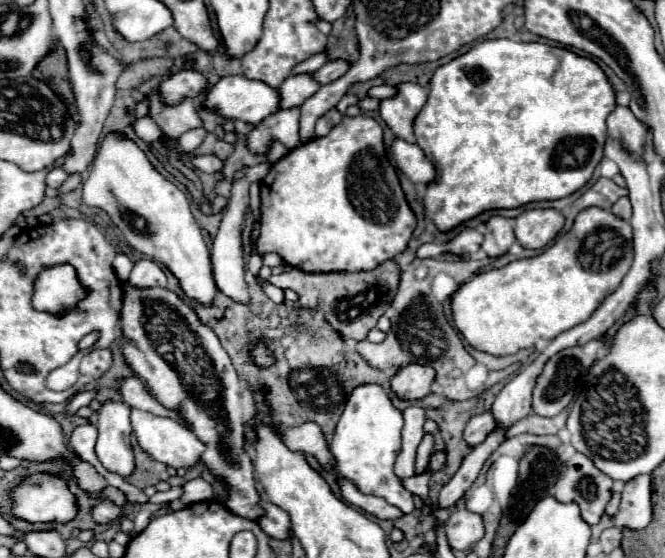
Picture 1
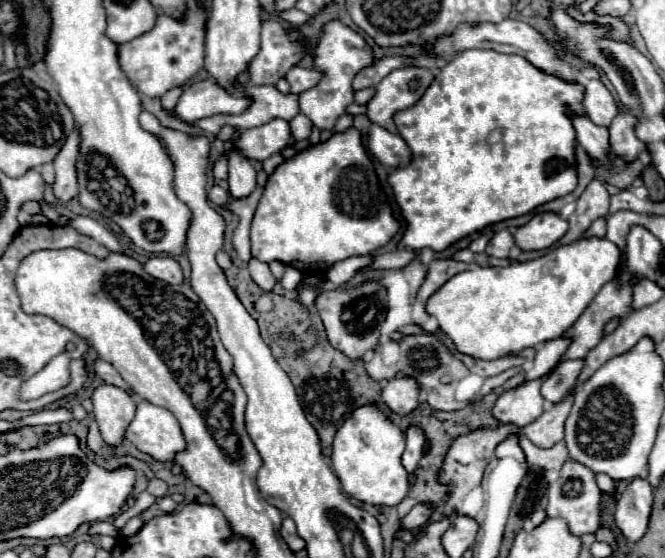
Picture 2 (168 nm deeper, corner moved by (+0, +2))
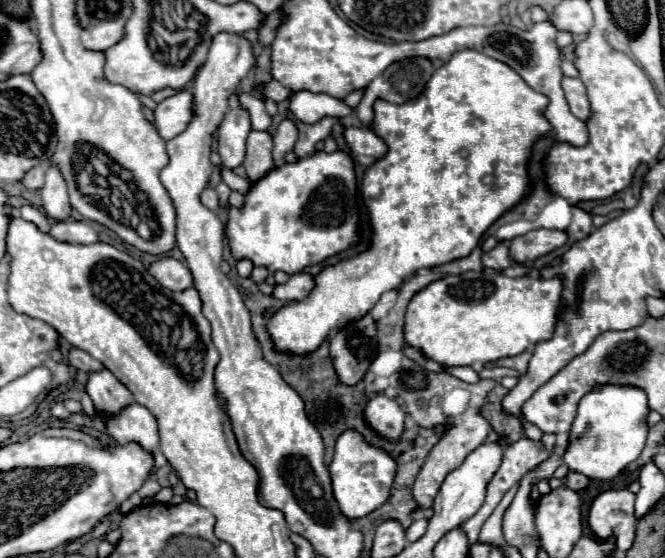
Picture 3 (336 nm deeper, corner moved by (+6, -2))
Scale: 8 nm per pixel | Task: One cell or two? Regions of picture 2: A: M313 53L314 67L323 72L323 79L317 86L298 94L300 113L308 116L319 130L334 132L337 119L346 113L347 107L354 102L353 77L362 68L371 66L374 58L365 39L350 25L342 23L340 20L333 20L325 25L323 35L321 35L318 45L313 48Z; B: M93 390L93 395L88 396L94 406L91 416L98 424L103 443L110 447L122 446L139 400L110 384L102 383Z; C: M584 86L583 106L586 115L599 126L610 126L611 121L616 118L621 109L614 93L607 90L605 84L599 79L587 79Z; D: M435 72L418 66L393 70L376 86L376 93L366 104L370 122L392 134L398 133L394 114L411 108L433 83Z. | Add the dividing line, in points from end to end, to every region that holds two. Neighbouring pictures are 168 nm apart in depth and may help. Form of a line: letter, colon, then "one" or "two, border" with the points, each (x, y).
A: one
B: one
C: one
D: one

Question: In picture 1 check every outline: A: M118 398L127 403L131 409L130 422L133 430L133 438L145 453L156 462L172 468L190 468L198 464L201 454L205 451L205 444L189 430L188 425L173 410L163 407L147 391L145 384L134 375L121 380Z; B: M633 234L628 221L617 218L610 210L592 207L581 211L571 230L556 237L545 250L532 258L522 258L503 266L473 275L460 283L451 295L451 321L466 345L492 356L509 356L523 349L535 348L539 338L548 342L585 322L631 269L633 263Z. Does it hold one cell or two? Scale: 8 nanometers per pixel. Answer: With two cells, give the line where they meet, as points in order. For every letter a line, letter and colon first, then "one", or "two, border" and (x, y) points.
A: two, border (132, 408), (145, 409), (157, 415), (172, 417), (185, 425)
B: one

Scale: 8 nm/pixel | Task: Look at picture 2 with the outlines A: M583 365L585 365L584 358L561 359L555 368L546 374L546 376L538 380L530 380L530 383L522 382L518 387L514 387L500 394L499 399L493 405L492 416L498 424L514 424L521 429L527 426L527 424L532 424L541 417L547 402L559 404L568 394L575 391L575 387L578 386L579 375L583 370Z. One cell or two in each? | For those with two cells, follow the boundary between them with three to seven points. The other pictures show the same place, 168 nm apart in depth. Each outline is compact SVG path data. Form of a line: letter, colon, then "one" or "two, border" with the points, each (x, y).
A: two, border (544, 377), (539, 385), (539, 393), (547, 401)

